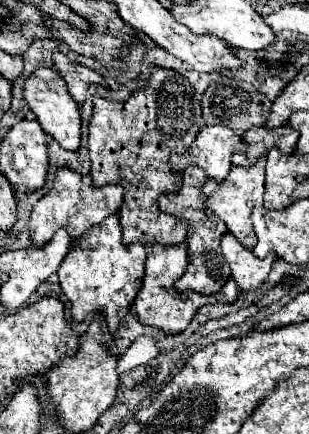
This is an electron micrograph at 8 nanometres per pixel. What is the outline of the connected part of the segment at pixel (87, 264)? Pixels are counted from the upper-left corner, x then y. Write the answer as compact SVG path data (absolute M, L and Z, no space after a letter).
M119 212L107 216L101 224L93 226L85 236L81 236L81 240L77 240L77 244L71 244L57 274L59 284L67 300L71 302L73 320L83 320L89 312L105 312L109 332L115 334L119 320L127 314L141 288L145 258L147 250L143 242L127 246L121 242Z

